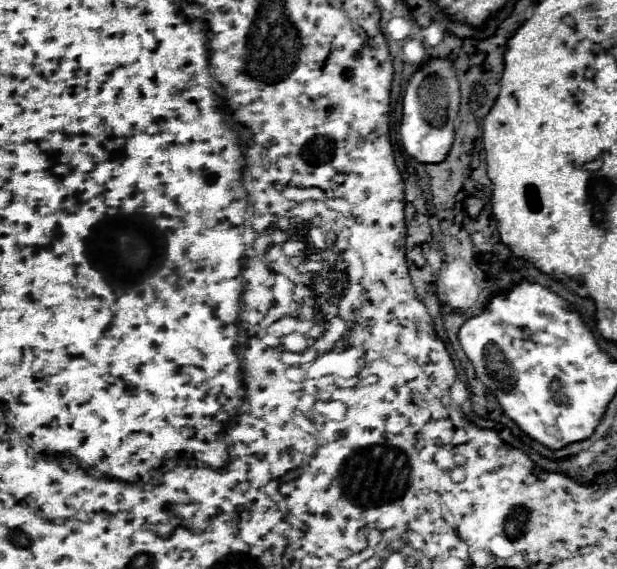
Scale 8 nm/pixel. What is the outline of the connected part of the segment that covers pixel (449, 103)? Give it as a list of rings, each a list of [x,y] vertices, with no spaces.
[[[430,60],[408,82],[404,92],[404,118],[400,126],[402,146],[408,156],[422,164],[440,164],[454,144],[454,120],[460,106],[460,88],[450,60]]]

